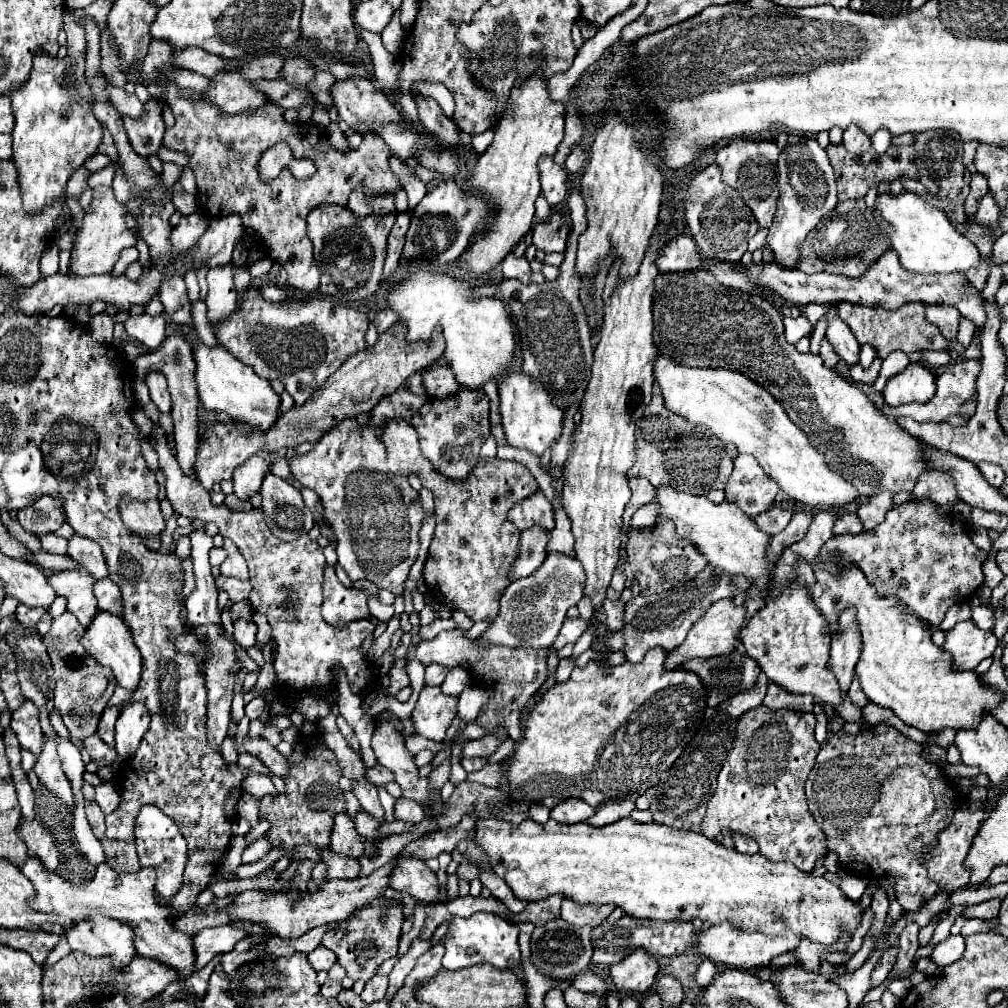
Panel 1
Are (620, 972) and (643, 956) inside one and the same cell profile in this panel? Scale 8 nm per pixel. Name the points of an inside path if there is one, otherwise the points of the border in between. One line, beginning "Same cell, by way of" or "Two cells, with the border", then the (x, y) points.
Same cell, by way of (631, 965)

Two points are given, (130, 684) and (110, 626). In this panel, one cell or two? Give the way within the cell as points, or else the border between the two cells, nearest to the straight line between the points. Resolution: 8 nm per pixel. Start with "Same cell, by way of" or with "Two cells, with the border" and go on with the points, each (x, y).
Same cell, by way of (133, 669)

